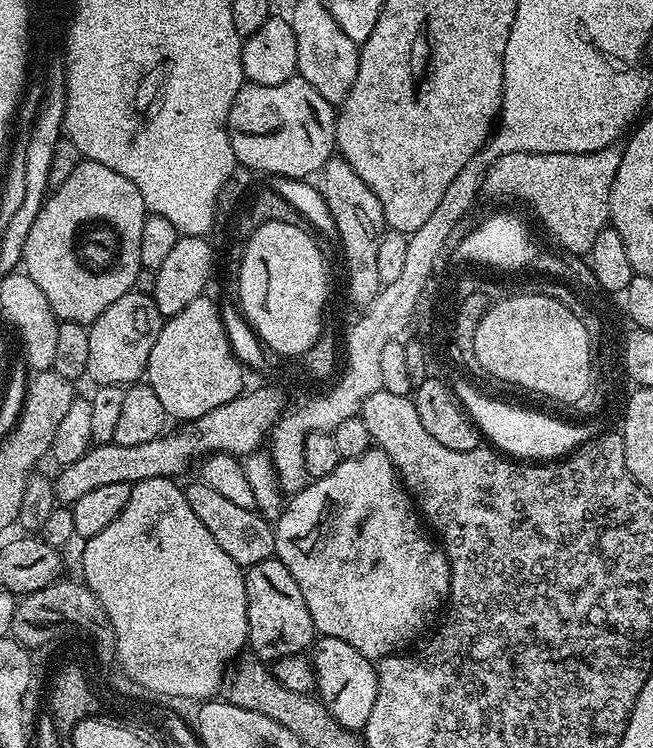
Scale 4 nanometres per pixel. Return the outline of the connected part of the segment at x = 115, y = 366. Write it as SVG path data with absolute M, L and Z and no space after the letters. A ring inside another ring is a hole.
M138 291L127 292L118 298L118 302L110 302L102 314L87 325L90 338L90 362L88 363L87 379L93 380L93 385L118 384L131 386L141 379L148 371L150 350L154 350L154 342L158 342L158 334L162 330L165 317L160 315L158 306L150 296Z

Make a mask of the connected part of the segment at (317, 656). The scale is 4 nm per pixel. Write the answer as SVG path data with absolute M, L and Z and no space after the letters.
M320 636L310 649L312 666L316 671L316 691L321 704L328 708L328 712L339 724L353 730L363 730L370 718L370 710L374 710L374 698L378 694L378 678L376 664L365 658L361 652L354 650L350 642L342 642L342 638Z

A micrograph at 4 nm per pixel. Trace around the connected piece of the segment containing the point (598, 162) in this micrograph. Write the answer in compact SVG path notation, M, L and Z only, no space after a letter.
M614 143L590 154L538 154L537 152L515 152L502 154L502 168L493 164L484 175L483 195L492 200L517 200L525 204L533 213L535 220L542 222L545 230L555 233L561 249L573 252L580 258L587 257L590 246L598 239L598 234L609 227L612 211L610 210L610 194L614 186L614 178L618 174L618 166L622 166L623 147Z

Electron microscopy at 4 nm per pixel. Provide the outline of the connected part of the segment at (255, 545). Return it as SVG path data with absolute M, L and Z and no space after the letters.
M202 482L196 484L183 485L186 494L186 502L190 502L190 510L202 518L202 526L210 530L214 542L234 558L234 562L239 564L241 569L247 570L263 560L273 559L276 551L276 529L269 521L265 520L255 508L237 506L235 502L230 502L223 494L218 494L218 490L210 490Z

